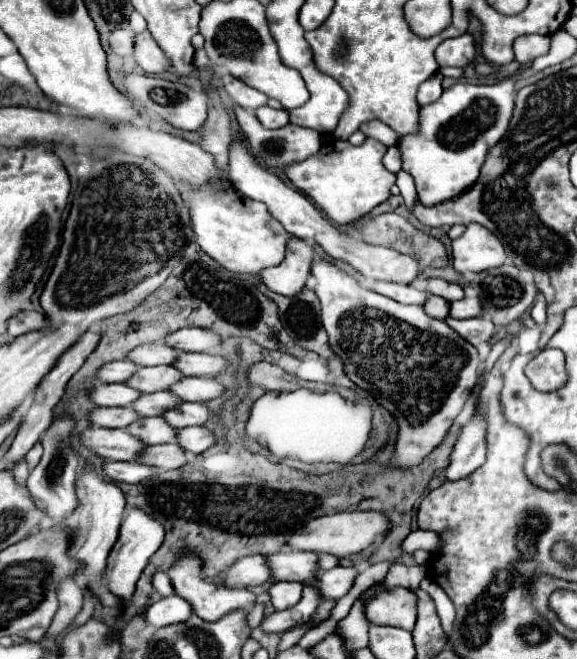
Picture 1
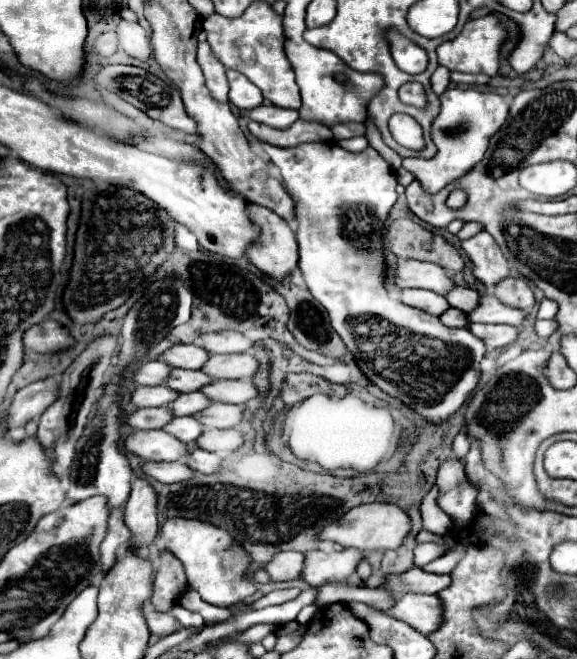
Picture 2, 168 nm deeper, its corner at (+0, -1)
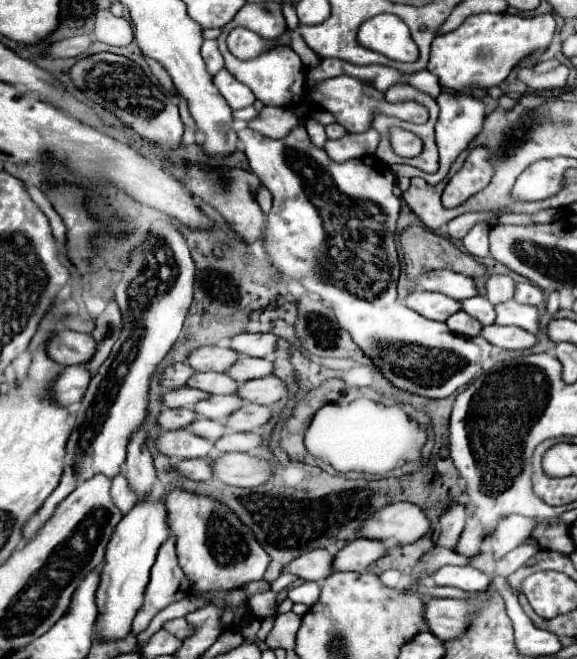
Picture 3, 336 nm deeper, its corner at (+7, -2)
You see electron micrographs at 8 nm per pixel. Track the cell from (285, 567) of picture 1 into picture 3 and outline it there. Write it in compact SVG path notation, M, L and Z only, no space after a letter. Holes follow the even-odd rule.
M358 538L346 544L346 548L336 552L334 558L334 570L336 572L364 572L368 566L376 564L384 554L388 554L390 544L372 540L372 538Z

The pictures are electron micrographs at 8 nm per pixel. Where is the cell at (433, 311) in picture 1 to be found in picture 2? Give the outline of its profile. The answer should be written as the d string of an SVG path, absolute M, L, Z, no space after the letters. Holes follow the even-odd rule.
M449 307L447 309L447 313L443 313L443 315L439 315L439 319L441 319L441 323L443 325L447 325L447 327L467 327L467 313L463 313L463 311L459 311L459 309L453 309L453 307Z

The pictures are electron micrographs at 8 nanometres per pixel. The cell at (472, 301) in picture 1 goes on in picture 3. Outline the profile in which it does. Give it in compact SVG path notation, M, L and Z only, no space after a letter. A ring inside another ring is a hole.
M514 300L498 304L496 306L496 324L512 324L520 326L532 334L538 334L540 330L540 310L536 306L528 304L518 304Z

